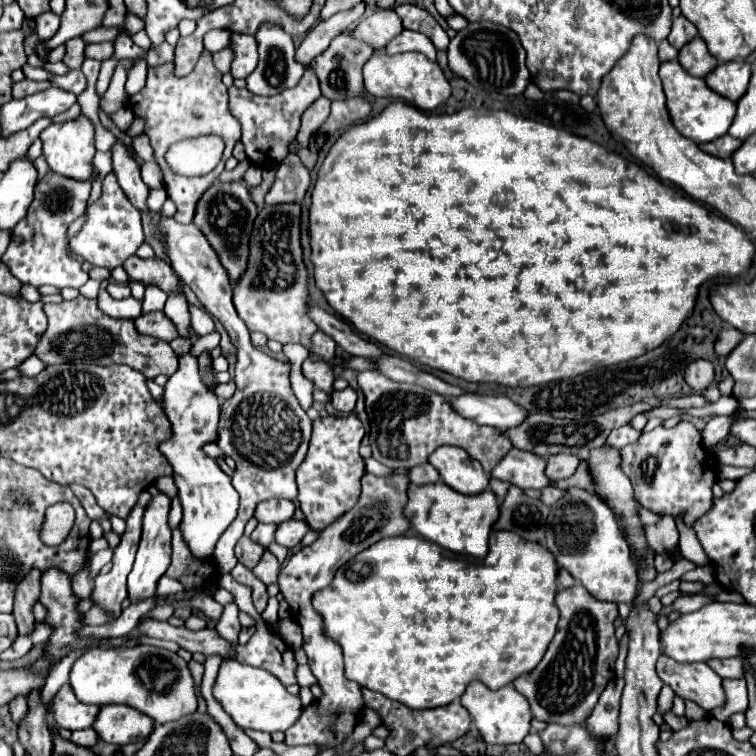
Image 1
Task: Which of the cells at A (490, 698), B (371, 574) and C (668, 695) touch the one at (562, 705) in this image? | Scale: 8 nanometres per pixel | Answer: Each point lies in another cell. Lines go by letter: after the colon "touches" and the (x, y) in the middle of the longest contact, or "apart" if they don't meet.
A: touches (525, 697)
B: touches (549, 642)
C: apart

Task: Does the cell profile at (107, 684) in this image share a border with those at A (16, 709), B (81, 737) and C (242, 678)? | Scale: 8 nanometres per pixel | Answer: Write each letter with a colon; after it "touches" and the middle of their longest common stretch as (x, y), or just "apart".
A: apart
B: apart
C: apart

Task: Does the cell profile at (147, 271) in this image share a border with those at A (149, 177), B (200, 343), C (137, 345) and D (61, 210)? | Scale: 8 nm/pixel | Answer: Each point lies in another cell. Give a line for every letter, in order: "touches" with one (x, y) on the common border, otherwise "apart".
A: apart
B: apart
C: apart
D: apart

